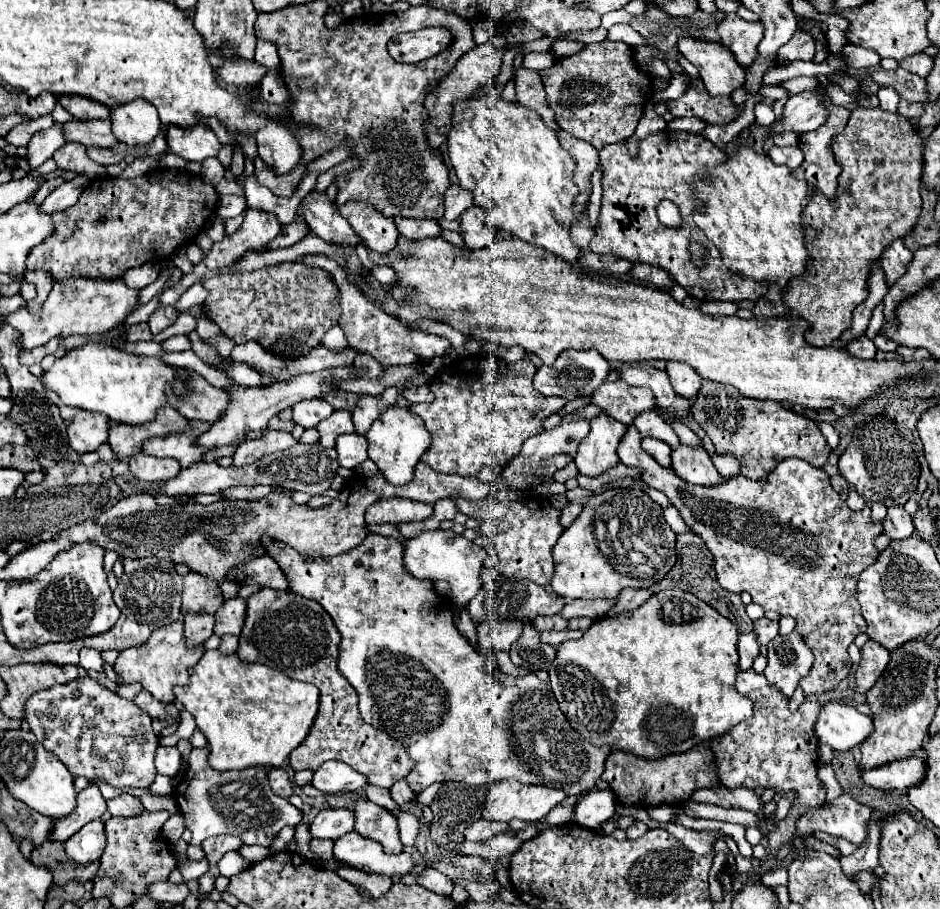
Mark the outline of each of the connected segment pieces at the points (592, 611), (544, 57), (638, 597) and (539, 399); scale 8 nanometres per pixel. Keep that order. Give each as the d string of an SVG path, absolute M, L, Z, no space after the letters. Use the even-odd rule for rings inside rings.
M596 598L596 600L568 600L560 614L566 620L576 618L576 616L588 616L588 618L596 620L596 618L606 616L608 610L614 604L616 604L616 598L612 598L612 600L604 600L604 598Z
M530 52L524 56L524 68L534 68L534 70L544 70L548 68L556 58L552 54L538 54L538 52Z
M622 590L622 594L618 596L618 606L614 606L614 610L610 614L620 614L620 612L628 612L628 610L636 610L640 608L654 592L652 590Z
M474 356L474 358L458 358L452 362L448 368L444 368L436 378L430 382L430 390L434 390L434 400L430 404L418 404L412 406L414 412L424 420L426 430L430 432L430 448L422 454L420 462L428 464L434 470L440 472L454 472L462 476L476 476L484 466L502 466L514 458L522 444L544 432L544 420L550 414L560 412L566 406L566 398L562 396L544 396L538 394L532 386L532 376L534 376L534 364L528 360L508 364L502 362L496 356Z

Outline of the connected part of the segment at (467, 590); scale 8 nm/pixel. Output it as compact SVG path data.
M424 530L414 538L404 542L404 570L414 578L446 580L452 586L452 598L456 604L468 604L480 590L480 572L484 570L486 552L474 542L466 540L462 534L452 530Z

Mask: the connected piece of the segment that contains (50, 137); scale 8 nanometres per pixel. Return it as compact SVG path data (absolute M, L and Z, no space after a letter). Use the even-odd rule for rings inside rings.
M54 124L50 130L40 130L32 136L32 140L28 142L28 154L26 154L26 162L30 168L38 168L42 166L48 158L52 158L52 154L64 144L66 140L62 138L62 128L60 124Z

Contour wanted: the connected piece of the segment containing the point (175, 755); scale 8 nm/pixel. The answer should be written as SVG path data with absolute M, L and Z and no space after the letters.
M160 746L156 750L156 770L158 774L164 774L164 776L176 776L178 770L180 770L180 752L176 746L172 748L166 748L166 746Z

